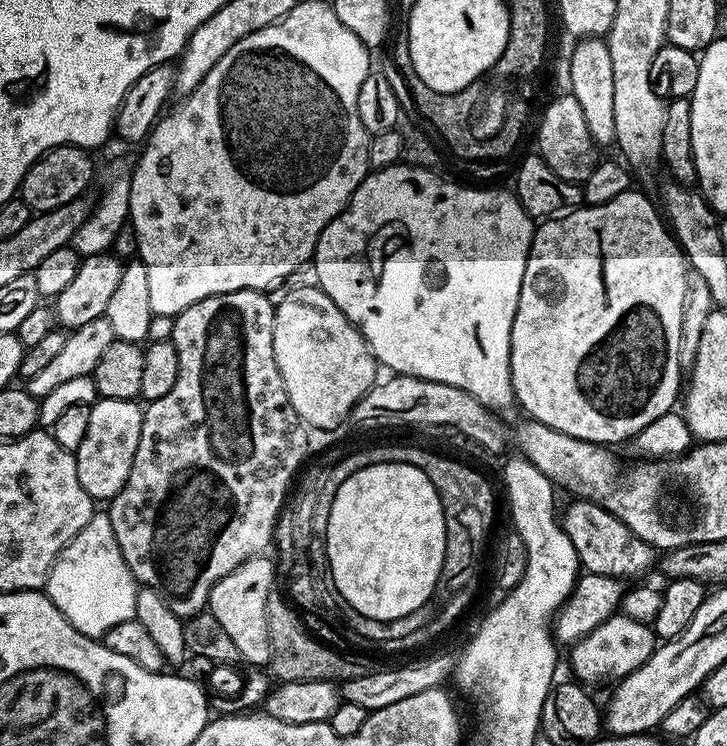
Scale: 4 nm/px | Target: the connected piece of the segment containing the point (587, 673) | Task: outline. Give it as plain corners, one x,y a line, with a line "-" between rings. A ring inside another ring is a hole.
623,614
611,616
606,622
594,626
590,634
571,645
572,672
577,681
585,686
600,684
603,680
619,682
629,676
658,646
658,637
651,627
642,622
634,622
634,618
626,618

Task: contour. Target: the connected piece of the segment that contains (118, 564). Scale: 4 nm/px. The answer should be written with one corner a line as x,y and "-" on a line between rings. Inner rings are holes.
97,511
78,530
78,534
60,552
48,576
46,595
57,610
70,621
83,636
103,637
118,622
126,622
136,615
138,585
132,571
122,558
114,526
110,526
107,511

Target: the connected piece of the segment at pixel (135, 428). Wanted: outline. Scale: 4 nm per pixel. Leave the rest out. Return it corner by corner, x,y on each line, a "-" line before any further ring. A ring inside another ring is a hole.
100,398
90,407
90,423
86,426
86,435
82,437
82,446
78,446
74,455
78,466
78,482
82,482
82,490
86,490
93,501
111,501
118,490
122,490
130,474
144,417
141,405
138,405
136,400

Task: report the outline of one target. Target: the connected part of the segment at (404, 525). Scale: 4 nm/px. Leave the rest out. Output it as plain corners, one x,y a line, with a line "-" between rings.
383,463
366,466
350,475
334,495
333,506
329,508
330,518
328,529
324,532
324,545
328,551
328,571
332,581
336,583
336,589
340,592
340,597
345,600
350,607
358,610
366,618
375,620
393,620
402,618
414,610
425,607
429,603
428,599
434,596
440,583
440,571
444,565
444,555
446,554
446,522
442,514
442,502
438,498
438,490
430,482
430,478
420,468
406,463

